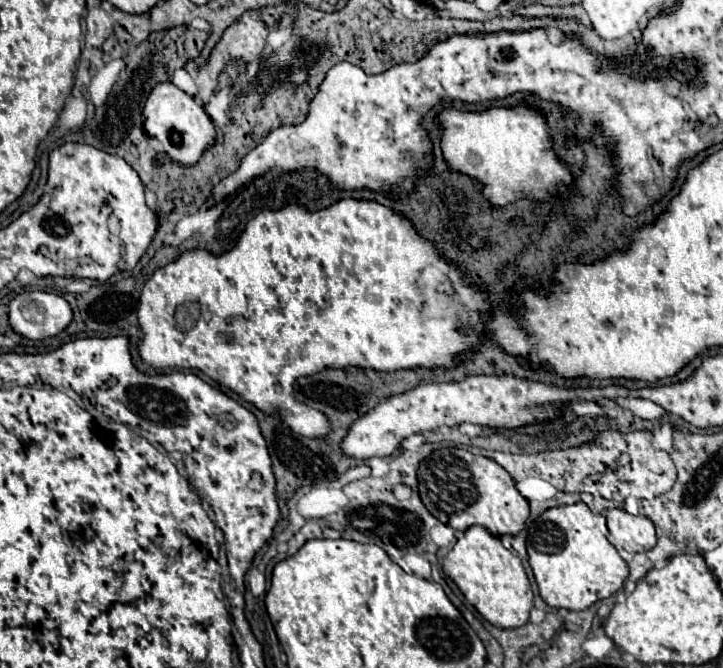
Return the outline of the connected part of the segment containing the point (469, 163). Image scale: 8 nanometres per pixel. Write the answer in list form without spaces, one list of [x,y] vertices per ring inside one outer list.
[[[523,103],[481,113],[445,109],[439,115],[439,123],[443,127],[441,151],[449,167],[481,181],[483,195],[495,205],[509,205],[525,195],[543,201],[557,189],[557,185],[571,183],[569,165],[557,159],[547,137],[545,115],[527,109]]]

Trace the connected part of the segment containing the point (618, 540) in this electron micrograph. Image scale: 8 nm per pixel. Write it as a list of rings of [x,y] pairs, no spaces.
[[[609,509],[605,517],[607,539],[618,551],[639,553],[655,547],[655,525],[649,517],[629,515],[625,509]]]

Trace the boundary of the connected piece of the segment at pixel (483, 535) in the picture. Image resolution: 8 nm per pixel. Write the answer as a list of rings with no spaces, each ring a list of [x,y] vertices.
[[[469,527],[463,537],[457,539],[453,549],[443,557],[443,571],[451,577],[465,599],[479,611],[483,619],[501,629],[521,627],[529,621],[529,609],[533,605],[533,591],[523,569],[521,559],[505,549],[499,537],[491,535],[483,527]]]

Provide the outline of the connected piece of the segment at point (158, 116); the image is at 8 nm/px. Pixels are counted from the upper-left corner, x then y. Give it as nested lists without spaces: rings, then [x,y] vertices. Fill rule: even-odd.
[[[159,83],[153,87],[143,109],[143,119],[145,133],[155,137],[163,145],[163,151],[169,155],[169,159],[177,161],[179,165],[195,165],[201,159],[201,153],[213,145],[215,125],[205,113],[203,105],[199,105],[195,97],[189,97],[173,83]]]

